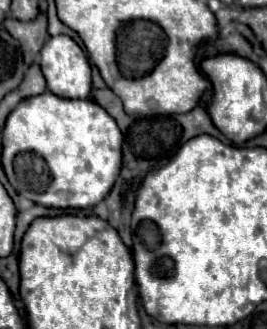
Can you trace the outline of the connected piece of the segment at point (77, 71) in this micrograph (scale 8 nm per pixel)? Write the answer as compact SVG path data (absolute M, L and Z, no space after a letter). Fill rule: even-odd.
M67 35L49 37L41 49L41 71L47 79L47 89L67 99L87 99L91 93L91 65L83 49Z

